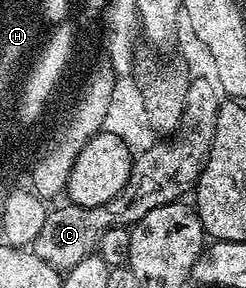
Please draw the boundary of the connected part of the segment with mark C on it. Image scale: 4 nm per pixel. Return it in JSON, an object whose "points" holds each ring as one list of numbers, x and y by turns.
{"points":[[194,77,187,88,187,104,183,107,183,120,168,139,166,146,150,144,134,157,129,183,107,204,95,204,95,208,64,204,58,210,50,209,43,220,39,236,35,236,31,253,39,256,51,268,62,272,75,268,79,260,98,249,103,232,111,228,133,227,139,219,147,216,151,208,180,202,197,184,197,177,205,167,205,157,215,136,215,124,221,111,222,95,212,81]]}

